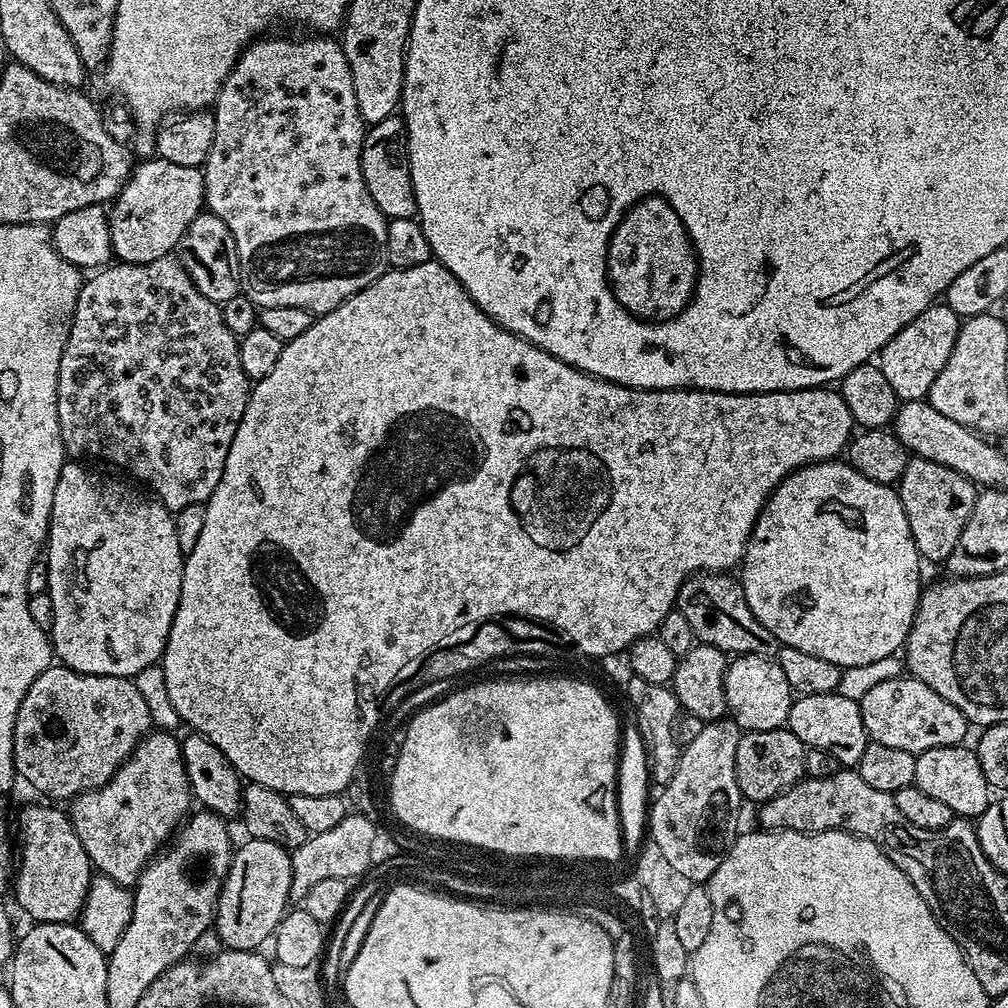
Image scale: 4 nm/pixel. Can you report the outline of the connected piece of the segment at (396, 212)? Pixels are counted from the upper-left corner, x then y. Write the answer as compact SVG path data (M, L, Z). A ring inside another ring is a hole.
M399 115L387 116L385 120L371 125L365 131L360 165L366 190L385 218L411 220L416 216L414 186L408 169L408 137L404 134L404 122Z

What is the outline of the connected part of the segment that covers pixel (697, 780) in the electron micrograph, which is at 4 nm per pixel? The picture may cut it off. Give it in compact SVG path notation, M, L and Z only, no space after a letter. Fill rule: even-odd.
M731 718L713 720L701 728L704 729L689 744L687 741L683 745L674 778L670 778L670 782L657 791L660 792L657 796L655 793L647 822L650 840L658 844L663 857L674 866L678 874L693 882L707 882L714 874L714 870L718 870L722 858L726 858L730 846L738 835L736 827L740 824L740 804L742 805L734 766L738 742L742 735L741 728Z

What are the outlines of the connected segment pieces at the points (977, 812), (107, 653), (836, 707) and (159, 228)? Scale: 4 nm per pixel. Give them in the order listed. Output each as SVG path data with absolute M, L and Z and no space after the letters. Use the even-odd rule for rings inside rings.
M964 744L938 746L934 750L919 753L915 785L930 794L930 798L938 798L938 802L950 806L950 810L960 818L979 818L990 803L986 774L982 774L982 766L975 751Z
M66 462L58 474L58 484L54 486L54 502L48 523L46 541L46 561L48 564L48 589L50 602L53 603L53 622L50 629L50 643L55 659L63 667L72 668L75 672L83 672L85 676L123 676L135 678L140 671L161 663L166 644L170 638L170 626L174 622L174 614L178 610L180 591L182 590L182 574L184 573L184 557L186 555L178 544L176 517L151 495L143 496L135 492L128 484L119 484L116 480L107 480L80 464Z
M837 691L830 694L797 695L790 706L786 727L809 749L817 748L838 758L841 766L859 765L862 754L870 743L859 703L840 696Z
M159 158L135 165L108 212L112 254L126 264L149 264L175 253L190 222L205 207L204 174L199 167L178 166Z

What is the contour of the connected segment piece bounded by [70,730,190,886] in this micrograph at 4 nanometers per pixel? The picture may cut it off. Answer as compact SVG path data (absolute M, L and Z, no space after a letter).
M151 731L137 745L136 751L120 765L109 784L104 784L103 787L96 788L93 792L81 793L70 804L72 825L93 867L125 886L135 885L140 878L140 873L153 859L157 851L156 844L163 845L177 825L181 823L185 813L189 811L188 775L184 769L184 760L180 756L181 741L175 740L174 737L176 736L171 731Z

